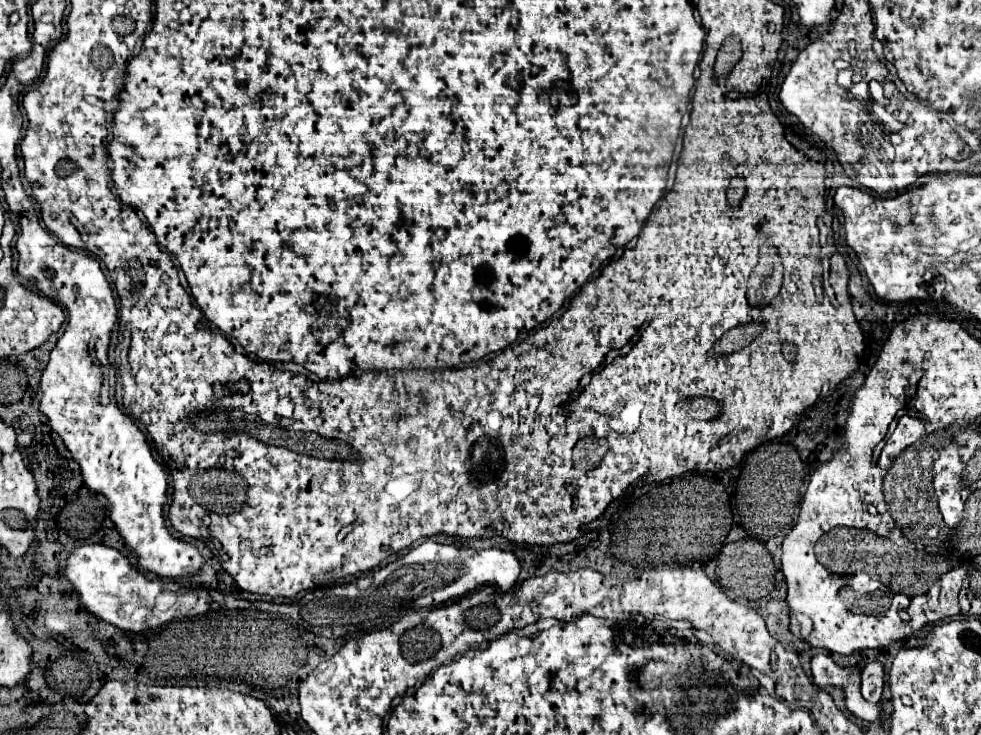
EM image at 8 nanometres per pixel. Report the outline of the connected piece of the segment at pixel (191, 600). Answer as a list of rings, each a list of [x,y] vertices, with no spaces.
[[[100,543],[94,545],[84,545],[72,551],[72,555],[68,557],[68,565],[64,569],[64,575],[68,577],[68,581],[74,585],[76,593],[80,595],[82,605],[96,615],[98,619],[112,623],[124,631],[146,631],[152,627],[160,627],[172,619],[180,619],[180,617],[190,617],[190,611],[198,611],[204,613],[212,607],[212,597],[194,597],[194,595],[178,595],[178,603],[176,607],[158,607],[158,599],[162,593],[166,593],[164,589],[164,581],[160,579],[146,579],[140,571],[132,569],[130,559],[114,549],[114,547],[106,547]]]

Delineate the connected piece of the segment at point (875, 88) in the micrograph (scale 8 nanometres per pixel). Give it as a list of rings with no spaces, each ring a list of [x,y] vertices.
[[[871,80],[868,84],[871,98],[884,106],[888,106],[889,99],[885,97],[883,87],[878,85],[875,80]]]

